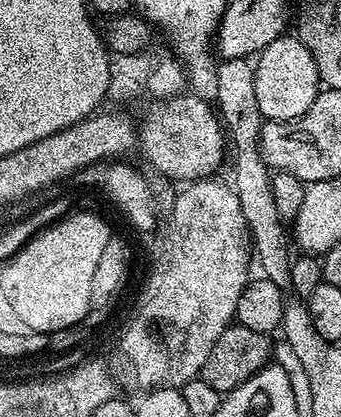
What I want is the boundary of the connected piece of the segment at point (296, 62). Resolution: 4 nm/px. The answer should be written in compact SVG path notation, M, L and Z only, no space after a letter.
M282 36L267 44L256 55L253 70L256 103L265 120L295 120L303 116L303 112L307 112L307 108L311 108L311 104L317 99L321 78L317 74L315 60L296 36Z

